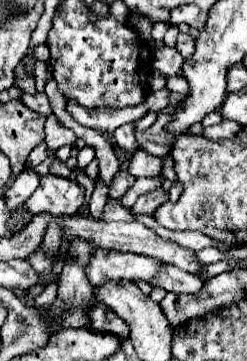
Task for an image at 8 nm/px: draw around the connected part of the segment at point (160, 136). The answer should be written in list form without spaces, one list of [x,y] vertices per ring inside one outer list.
[[[159,116],[157,122],[147,130],[147,132],[137,132],[135,138],[141,144],[141,148],[153,156],[167,156],[173,146],[177,136],[173,132],[165,132],[165,124],[171,122],[171,116]]]

